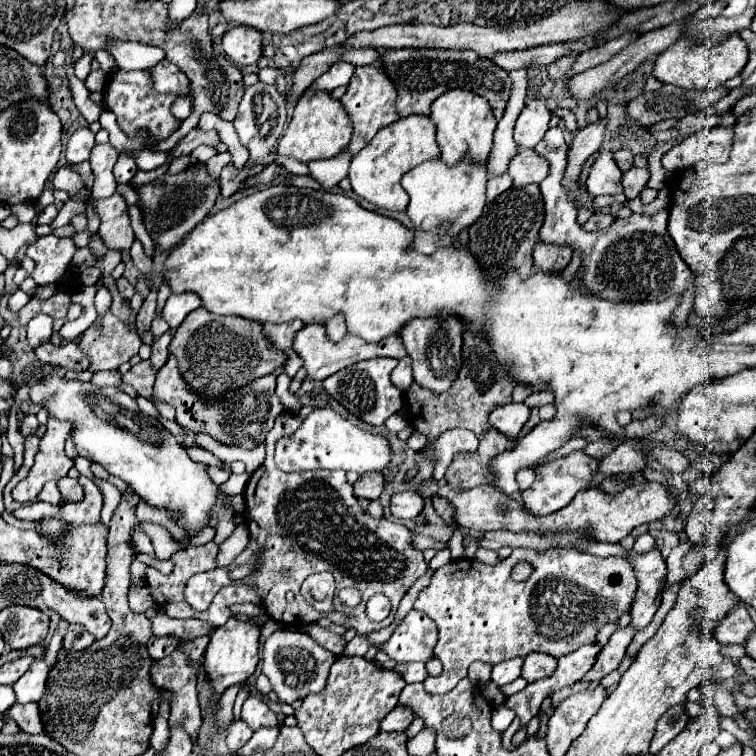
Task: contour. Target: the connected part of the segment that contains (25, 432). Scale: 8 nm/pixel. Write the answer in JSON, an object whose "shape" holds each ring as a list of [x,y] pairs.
{"shape":[[[28,414],[20,423],[20,431],[24,437],[34,434],[39,426],[36,415]]]}

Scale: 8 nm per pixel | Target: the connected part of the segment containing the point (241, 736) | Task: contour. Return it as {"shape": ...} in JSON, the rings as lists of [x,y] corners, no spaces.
{"shape":[[[241,719],[233,721],[227,729],[227,747],[229,747],[229,751],[237,751],[239,747],[243,747],[243,743],[247,743],[251,735],[253,735],[253,731],[249,729],[247,723],[243,723]]]}

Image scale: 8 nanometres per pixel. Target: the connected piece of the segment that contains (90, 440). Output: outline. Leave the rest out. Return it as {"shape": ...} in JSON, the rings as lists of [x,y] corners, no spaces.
{"shape":[[[53,371],[49,377],[45,377],[41,383],[33,385],[29,391],[29,397],[37,405],[45,405],[49,409],[51,417],[57,419],[69,419],[73,423],[73,441],[79,451],[79,455],[87,457],[89,461],[95,461],[103,465],[111,475],[121,477],[127,481],[135,493],[139,493],[145,501],[149,501],[155,507],[167,509],[173,515],[177,515],[183,523],[185,529],[191,535],[199,535],[201,529],[211,527],[211,521],[215,521],[215,537],[213,542],[221,545],[233,531],[235,531],[235,511],[229,505],[231,495],[225,495],[219,491],[219,485],[215,485],[207,473],[209,465],[197,463],[187,455],[187,449],[177,441],[175,435],[171,435],[157,419],[143,415],[135,403],[133,397],[127,393],[115,389],[115,387],[95,387],[91,383],[81,383],[81,381],[67,381],[63,379],[61,371]]]}

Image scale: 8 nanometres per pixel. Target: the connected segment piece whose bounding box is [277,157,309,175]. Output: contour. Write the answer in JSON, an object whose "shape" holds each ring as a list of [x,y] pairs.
{"shape":[[[277,157],[277,163],[281,163],[289,173],[293,173],[293,175],[307,175],[309,171],[307,171],[307,165],[303,165],[303,163],[299,163],[299,161],[293,161],[293,159],[289,159],[289,157]]]}

